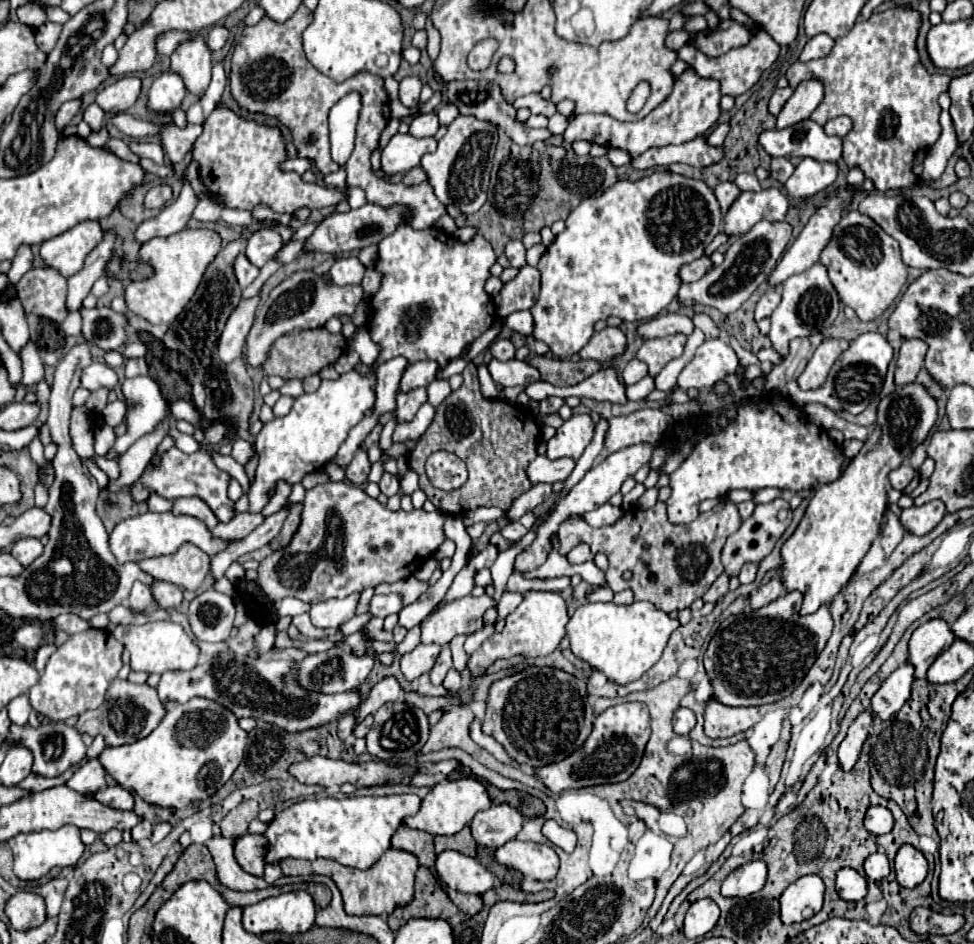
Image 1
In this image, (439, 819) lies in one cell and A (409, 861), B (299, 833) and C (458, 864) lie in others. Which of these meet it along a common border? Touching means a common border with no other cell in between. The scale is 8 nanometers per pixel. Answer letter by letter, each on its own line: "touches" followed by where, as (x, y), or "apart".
A: apart
B: touches (414, 813)
C: apart

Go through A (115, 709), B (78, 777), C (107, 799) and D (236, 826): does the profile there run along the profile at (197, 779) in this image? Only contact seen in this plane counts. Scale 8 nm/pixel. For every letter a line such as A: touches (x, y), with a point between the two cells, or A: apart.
A: touches (146, 735)
B: touches (102, 766)
C: touches (124, 787)
D: apart

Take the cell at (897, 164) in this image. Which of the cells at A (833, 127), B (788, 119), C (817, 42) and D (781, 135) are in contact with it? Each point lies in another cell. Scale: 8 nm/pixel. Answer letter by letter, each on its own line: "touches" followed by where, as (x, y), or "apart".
A: touches (846, 116)
B: touches (823, 91)
C: touches (820, 57)
D: touches (815, 121)

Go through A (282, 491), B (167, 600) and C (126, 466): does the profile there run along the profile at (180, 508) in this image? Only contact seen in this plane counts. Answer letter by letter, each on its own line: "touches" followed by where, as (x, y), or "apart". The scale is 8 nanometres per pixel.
A: apart
B: apart
C: apart

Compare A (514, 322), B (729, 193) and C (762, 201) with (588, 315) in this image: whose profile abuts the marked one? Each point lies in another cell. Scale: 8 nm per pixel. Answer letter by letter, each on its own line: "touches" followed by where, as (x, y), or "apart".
A: touches (533, 320)
B: touches (718, 202)
C: touches (722, 221)

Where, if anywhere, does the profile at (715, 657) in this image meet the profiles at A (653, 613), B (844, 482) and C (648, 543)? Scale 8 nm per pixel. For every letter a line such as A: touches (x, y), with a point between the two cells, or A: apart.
A: apart
B: touches (801, 602)
C: apart

